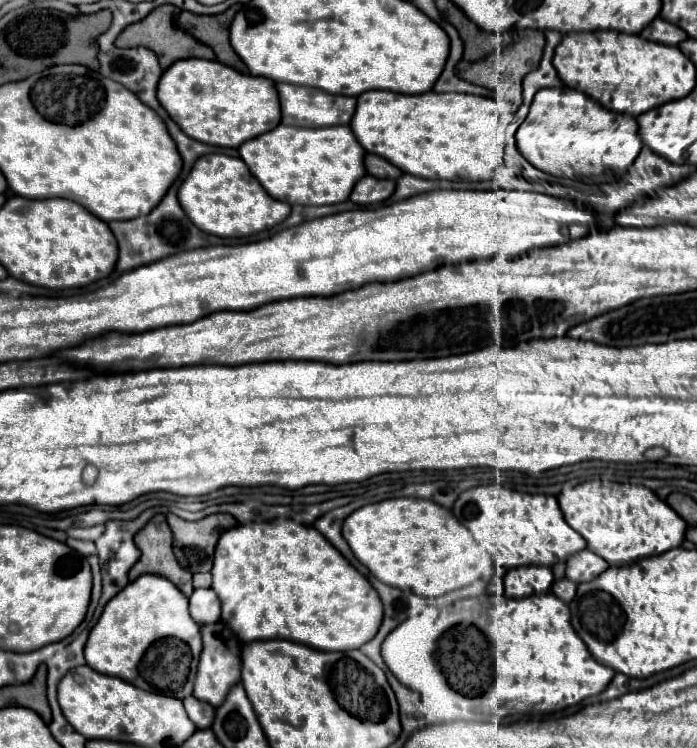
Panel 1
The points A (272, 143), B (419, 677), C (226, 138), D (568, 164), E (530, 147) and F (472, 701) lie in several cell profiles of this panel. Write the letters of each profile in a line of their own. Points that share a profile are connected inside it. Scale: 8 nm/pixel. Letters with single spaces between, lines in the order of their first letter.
A
B F
C
D E

